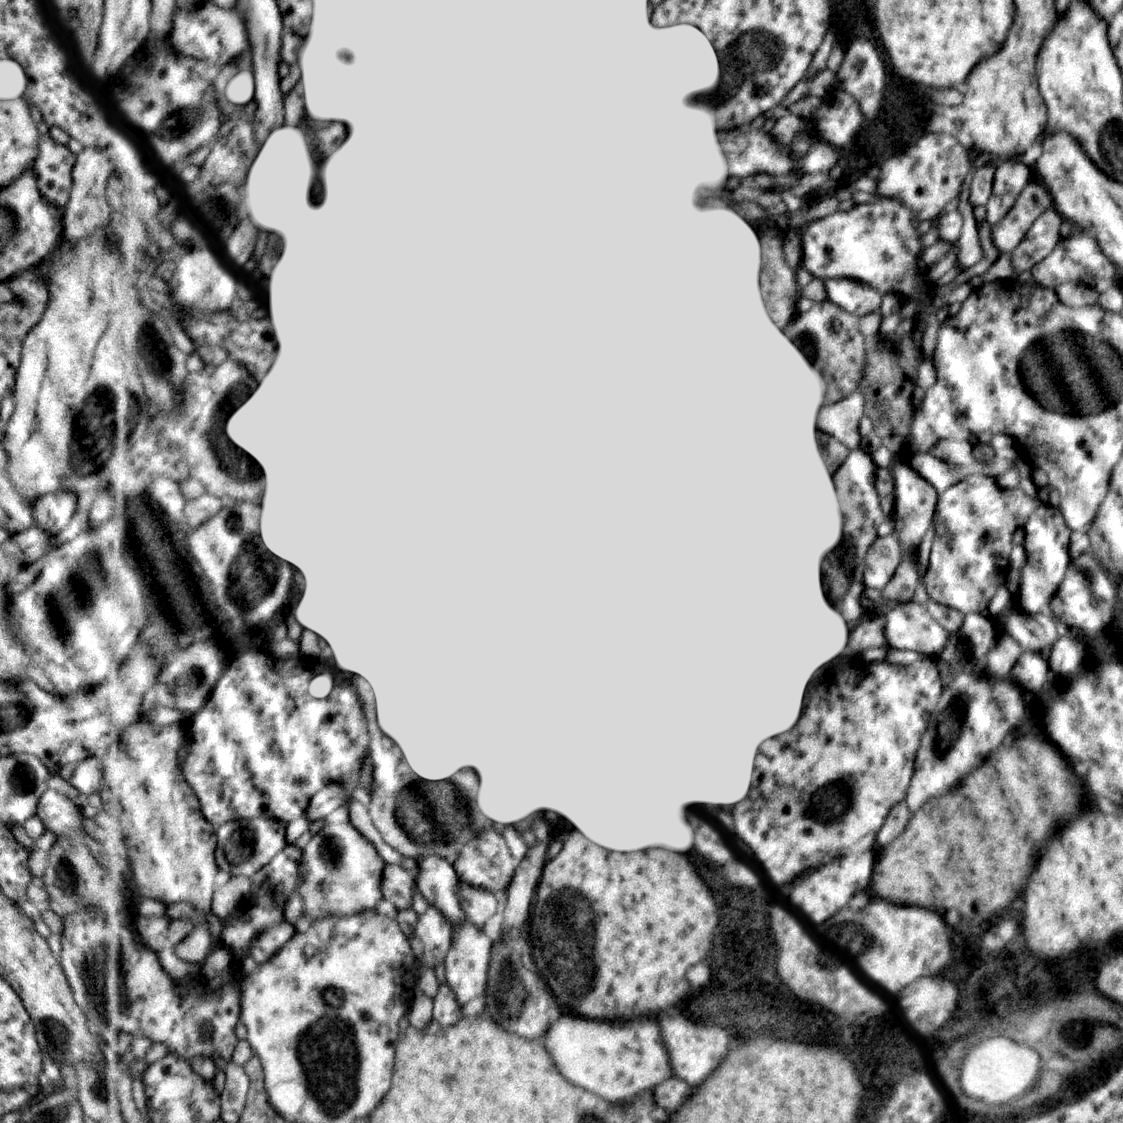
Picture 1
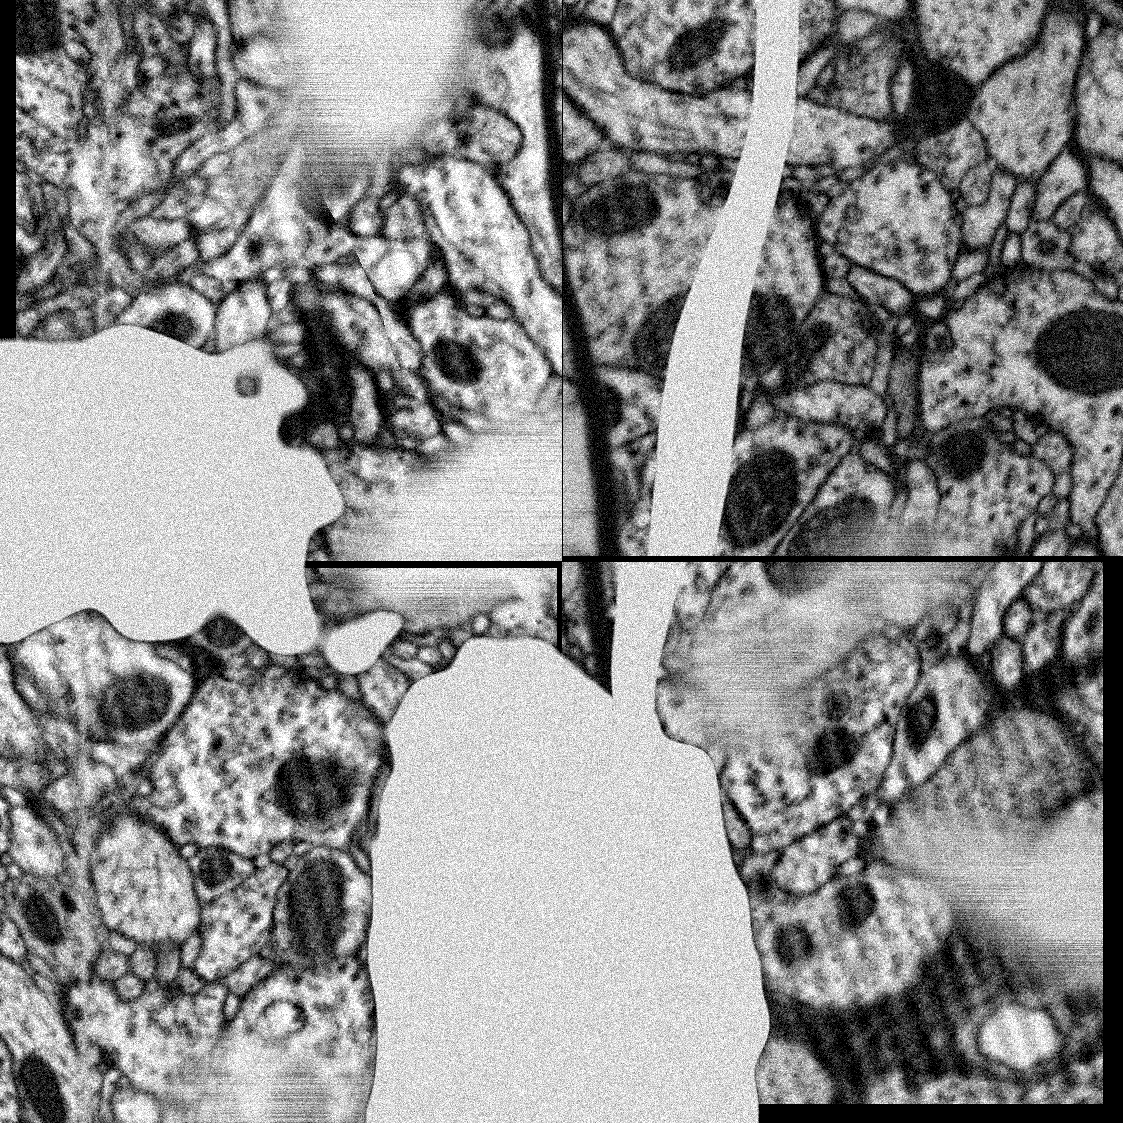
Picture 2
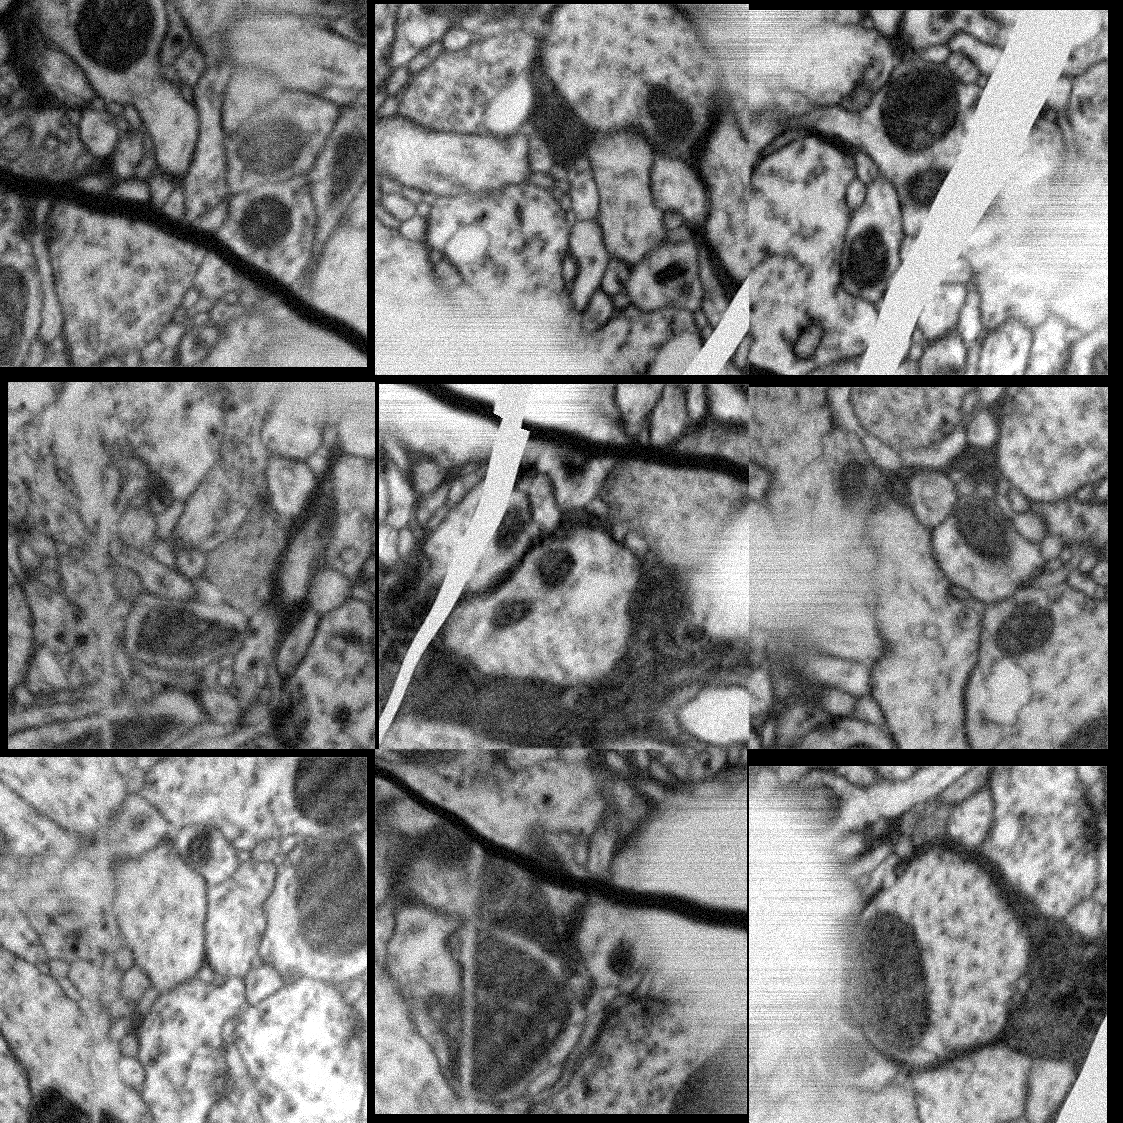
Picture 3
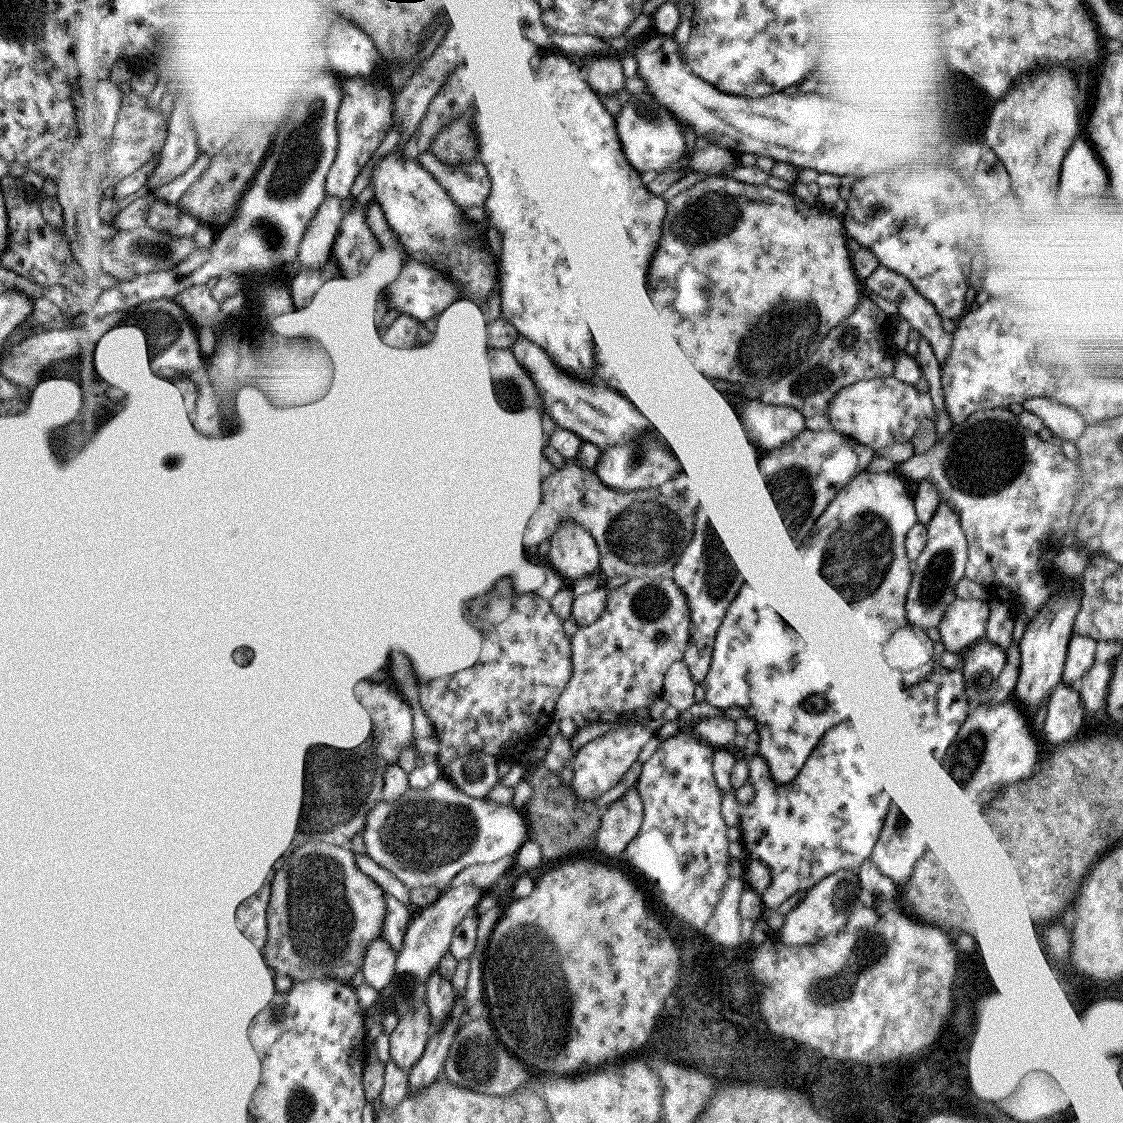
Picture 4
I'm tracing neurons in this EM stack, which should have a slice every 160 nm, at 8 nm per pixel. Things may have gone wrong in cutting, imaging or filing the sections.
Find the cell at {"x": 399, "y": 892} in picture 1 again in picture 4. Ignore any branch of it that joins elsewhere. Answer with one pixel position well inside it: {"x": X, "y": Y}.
{"x": 379, "y": 971}

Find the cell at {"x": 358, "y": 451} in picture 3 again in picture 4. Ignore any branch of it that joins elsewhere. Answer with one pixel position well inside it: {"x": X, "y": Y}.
{"x": 352, "y": 54}

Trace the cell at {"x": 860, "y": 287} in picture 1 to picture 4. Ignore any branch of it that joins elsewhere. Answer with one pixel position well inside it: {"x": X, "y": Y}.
{"x": 911, "y": 305}

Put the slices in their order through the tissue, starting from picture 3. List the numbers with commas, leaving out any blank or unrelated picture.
3, 4, 2, 1

